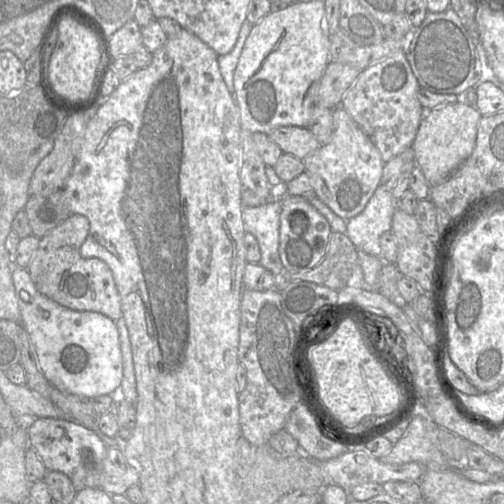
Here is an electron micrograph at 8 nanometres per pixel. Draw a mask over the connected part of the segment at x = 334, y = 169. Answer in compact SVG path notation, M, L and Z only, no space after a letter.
M340 106L333 111L333 134L328 143L304 158L305 172L319 200L339 217L349 220L360 214L378 188L383 167L379 150Z

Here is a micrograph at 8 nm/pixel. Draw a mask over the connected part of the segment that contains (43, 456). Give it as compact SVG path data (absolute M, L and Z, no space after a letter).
M36 418L27 429L30 448L33 449L48 471L65 474L75 489L100 489L105 475L108 446L95 431L70 419Z

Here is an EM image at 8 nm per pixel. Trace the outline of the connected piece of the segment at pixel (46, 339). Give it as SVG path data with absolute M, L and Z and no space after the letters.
M14 266L14 286L22 328L34 346L39 367L52 387L94 399L110 395L123 379L119 330L111 318L94 311L69 309L40 293L28 270Z

